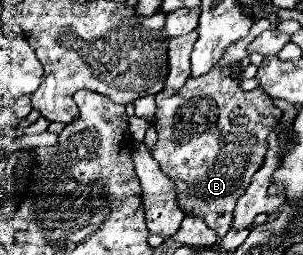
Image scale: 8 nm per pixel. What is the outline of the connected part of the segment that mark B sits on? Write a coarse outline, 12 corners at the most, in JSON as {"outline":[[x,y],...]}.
{"outline":[[254,20],[156,94],[150,154],[218,238],[282,110],[236,84]]}

